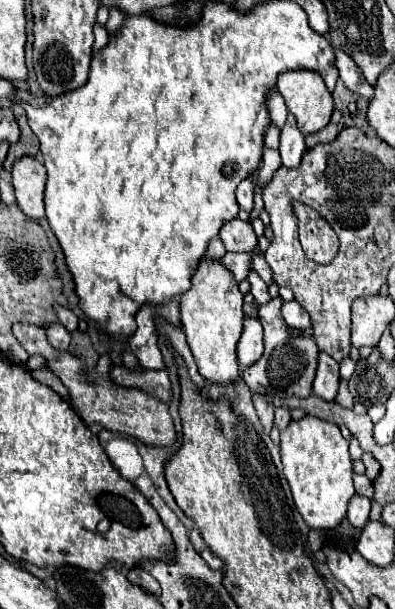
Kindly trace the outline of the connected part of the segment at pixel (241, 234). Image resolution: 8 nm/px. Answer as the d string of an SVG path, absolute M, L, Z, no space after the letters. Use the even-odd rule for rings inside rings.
M239 218L229 220L219 232L225 250L231 252L251 252L257 248L257 236L251 228L251 222L243 222Z

